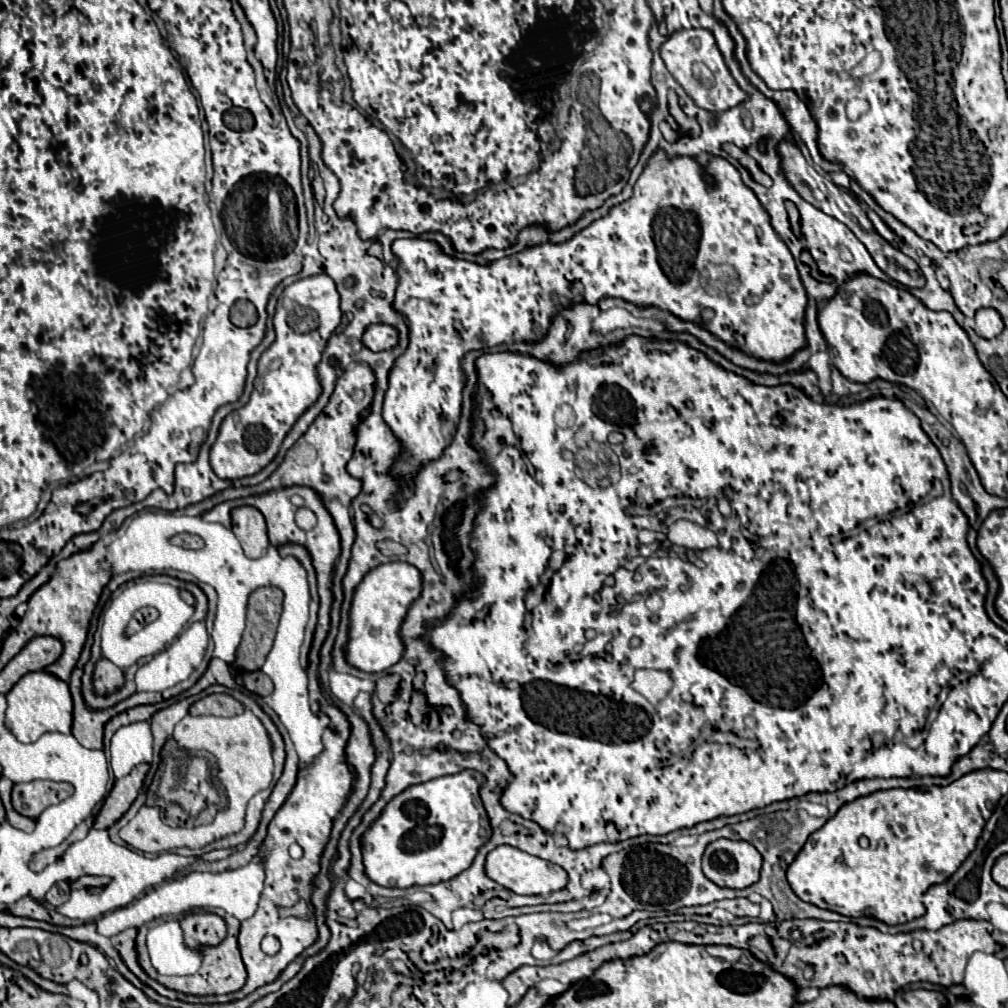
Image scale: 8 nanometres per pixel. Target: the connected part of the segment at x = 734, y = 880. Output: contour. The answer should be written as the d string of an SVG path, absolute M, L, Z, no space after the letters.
M715 840L703 852L703 872L717 886L747 888L759 880L761 854L745 840Z

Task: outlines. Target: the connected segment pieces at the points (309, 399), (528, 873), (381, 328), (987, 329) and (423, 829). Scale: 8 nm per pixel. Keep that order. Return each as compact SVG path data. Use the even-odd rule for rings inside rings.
M315 274L299 278L283 290L277 298L273 316L275 342L259 358L255 388L249 402L225 416L217 440L209 450L209 464L217 476L229 480L253 476L275 458L285 434L321 394L315 370L321 352L339 322L339 294L329 276Z
M507 844L497 846L495 850L491 850L487 854L485 874L491 880L495 880L497 884L501 884L507 890L513 890L517 894L543 894L543 896L547 896L549 892L561 890L567 884L567 872L559 864L553 864L553 862L543 860L543 858L531 856L531 854L523 852L523 850L507 846Z
M371 324L369 328L365 328L361 340L373 352L389 350L397 344L397 330L387 324Z
M979 308L975 312L973 330L983 338L995 338L1003 330L1003 320L995 308Z
M475 770L413 784L393 796L381 816L361 836L365 874L379 886L425 886L445 882L471 866L477 848L491 834L489 816L479 798L483 776Z

